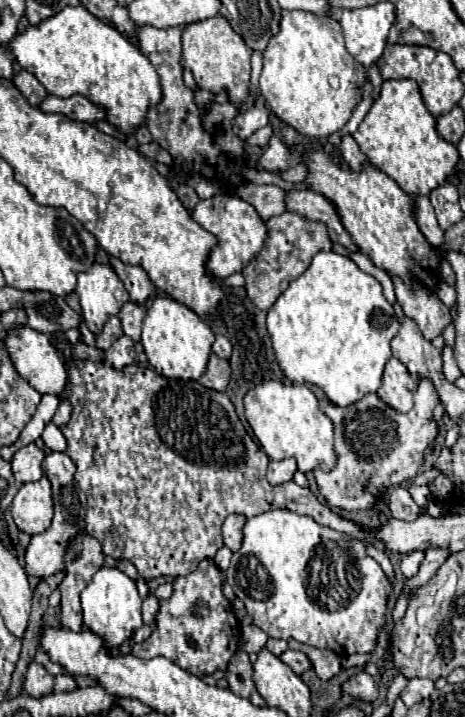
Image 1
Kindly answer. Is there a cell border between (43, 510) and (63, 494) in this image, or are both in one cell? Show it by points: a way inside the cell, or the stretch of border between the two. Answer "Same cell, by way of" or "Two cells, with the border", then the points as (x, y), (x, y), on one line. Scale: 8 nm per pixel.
Two cells, with the border (32, 536), (42, 534), (42, 532), (45, 532), (50, 527), (52, 518), (54, 517), (53, 492), (51, 489), (51, 482), (45, 475)

